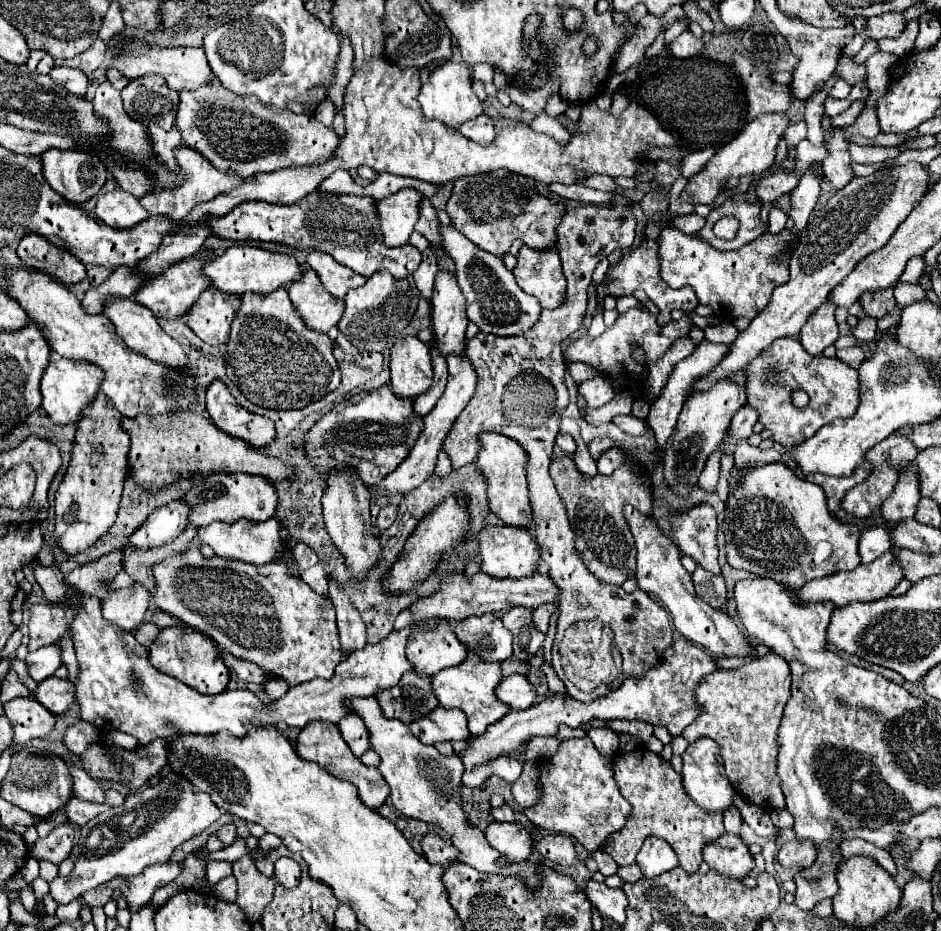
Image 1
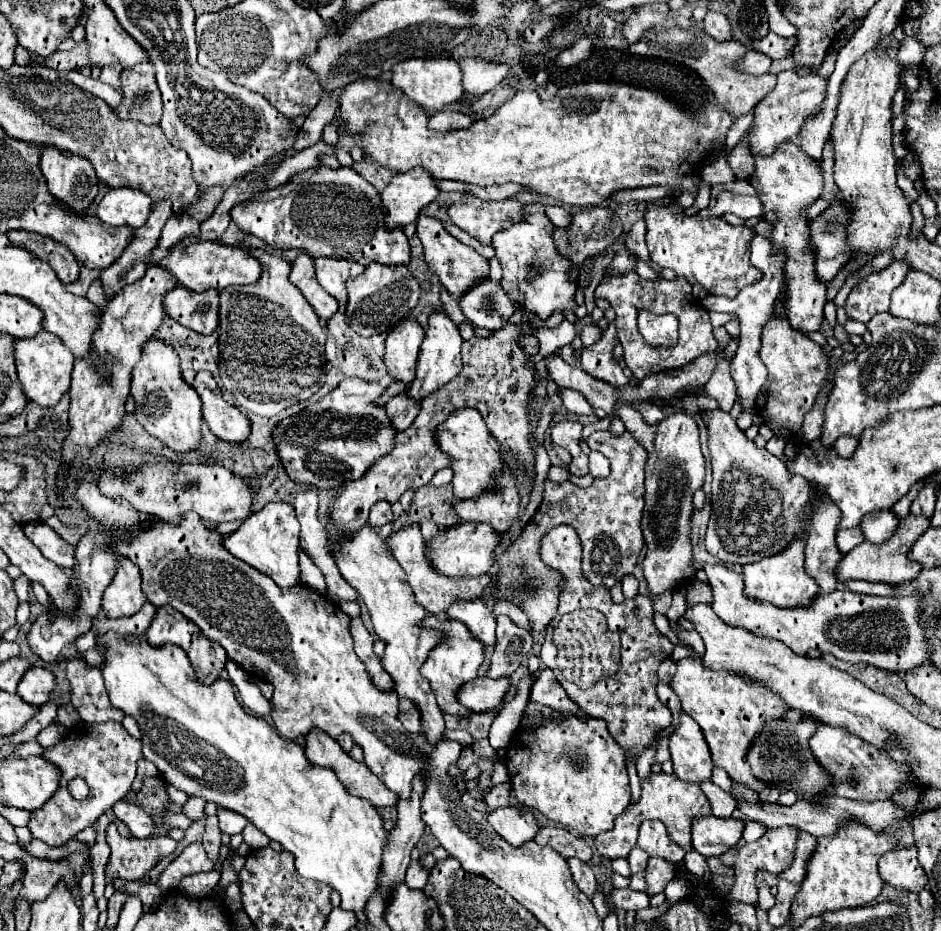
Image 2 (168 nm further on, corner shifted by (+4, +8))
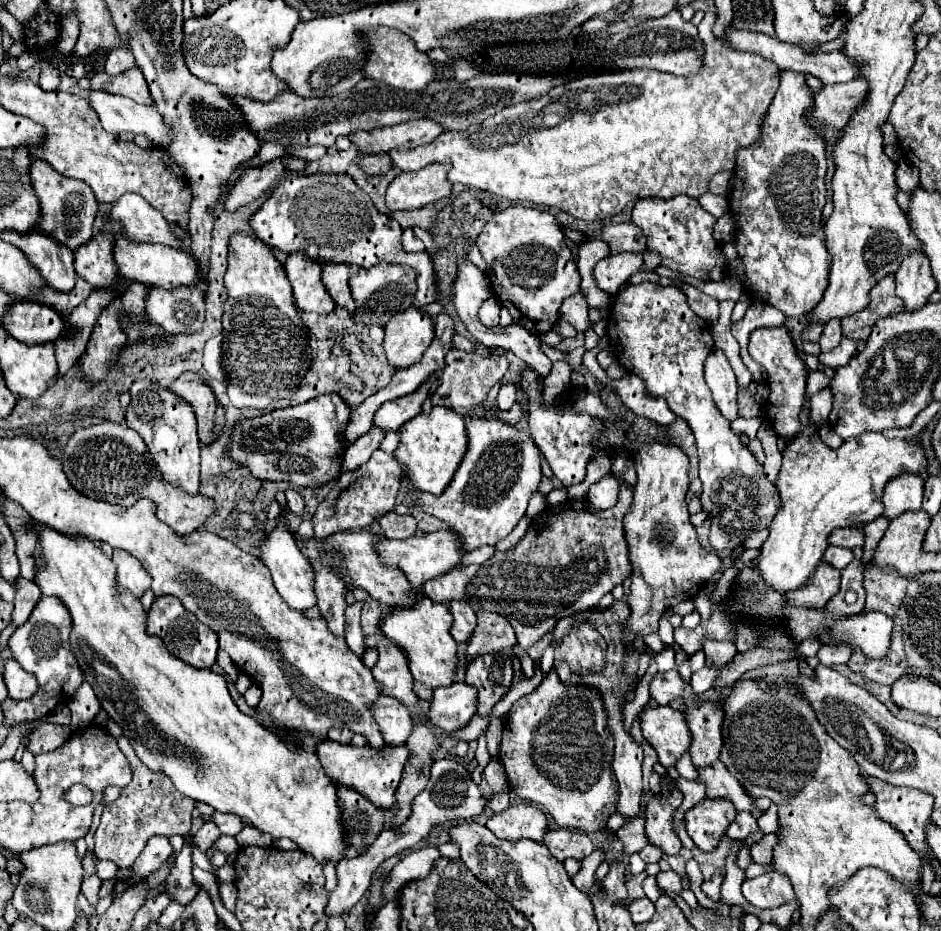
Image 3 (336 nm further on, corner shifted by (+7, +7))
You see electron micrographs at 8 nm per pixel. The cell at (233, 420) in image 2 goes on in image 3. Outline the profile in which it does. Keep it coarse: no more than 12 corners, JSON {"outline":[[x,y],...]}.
{"outline":[[184,372],[168,390],[194,408],[198,438],[212,444],[224,414],[198,374]]}

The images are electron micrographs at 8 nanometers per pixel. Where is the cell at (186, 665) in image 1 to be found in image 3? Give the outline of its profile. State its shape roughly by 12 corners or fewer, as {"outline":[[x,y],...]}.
{"outline":[[174,596],[148,612],[148,634],[194,668],[210,668],[216,632]]}

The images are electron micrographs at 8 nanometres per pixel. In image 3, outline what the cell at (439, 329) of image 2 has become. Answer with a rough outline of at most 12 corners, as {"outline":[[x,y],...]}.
{"outline":[[436,374],[420,390],[384,402],[372,426],[396,432],[422,410]]}

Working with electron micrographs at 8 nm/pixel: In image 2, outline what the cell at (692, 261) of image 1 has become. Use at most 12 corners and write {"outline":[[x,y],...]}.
{"outline":[[645,213],[651,263],[709,295],[735,299],[763,277],[755,229]]}

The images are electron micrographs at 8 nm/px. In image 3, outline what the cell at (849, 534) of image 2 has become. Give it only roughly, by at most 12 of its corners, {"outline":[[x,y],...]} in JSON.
{"outline":[[828,546],[822,562],[836,570],[848,566],[854,558],[852,550]]}

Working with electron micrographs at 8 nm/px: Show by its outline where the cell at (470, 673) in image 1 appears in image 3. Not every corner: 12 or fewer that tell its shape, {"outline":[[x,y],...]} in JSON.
{"outline":[[448,604],[392,606],[382,634],[408,658],[414,692],[454,682]]}

